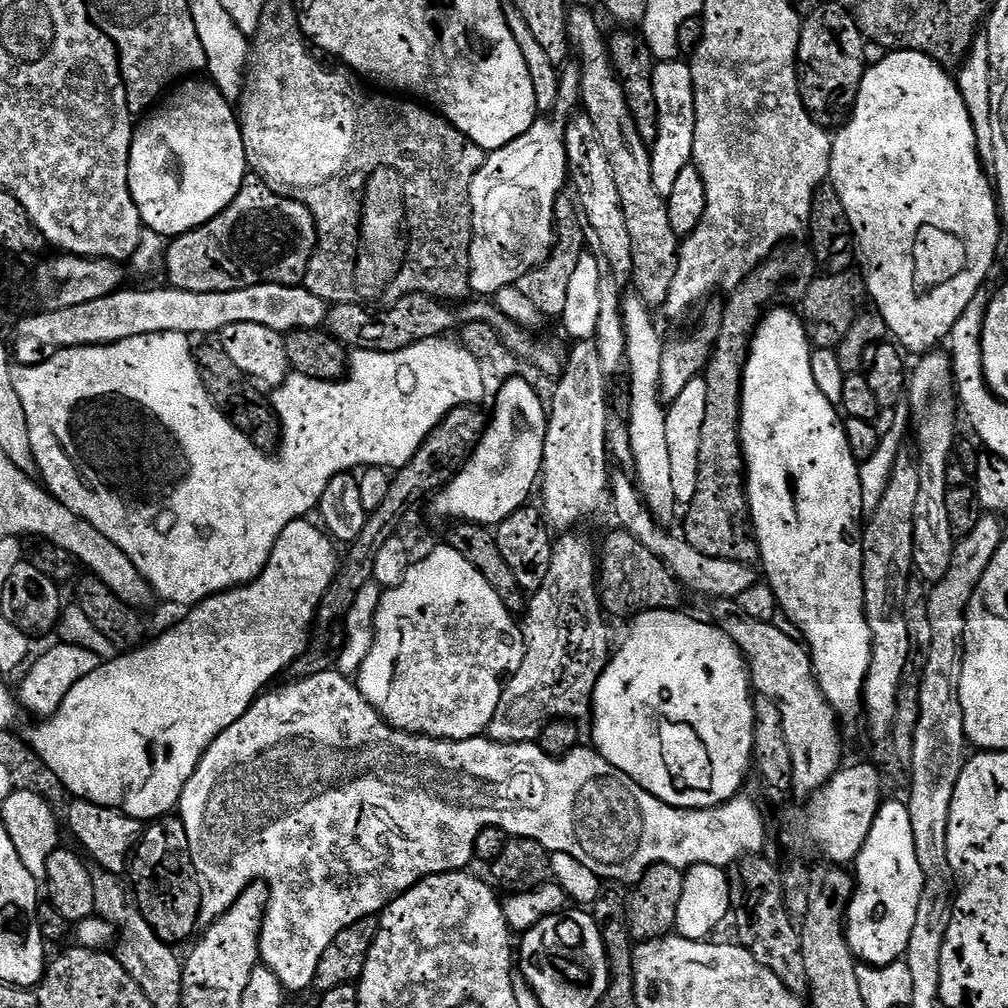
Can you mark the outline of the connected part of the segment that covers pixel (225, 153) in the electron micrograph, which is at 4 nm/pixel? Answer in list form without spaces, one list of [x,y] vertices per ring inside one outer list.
[[[189,78],[177,83],[163,103],[153,107],[132,133],[128,163],[130,194],[138,206],[141,225],[147,231],[149,228],[167,238],[175,238],[209,224],[219,212],[230,206],[230,202],[234,202],[250,172],[233,101],[227,100],[215,84],[200,79],[204,78]]]

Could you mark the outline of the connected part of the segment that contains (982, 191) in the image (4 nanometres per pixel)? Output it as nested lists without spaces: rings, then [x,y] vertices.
[[[889,51],[876,65],[869,67],[864,73],[856,105],[846,123],[832,136],[832,157],[828,180],[830,187],[842,198],[842,206],[846,206],[846,218],[850,218],[852,234],[856,242],[859,255],[864,256],[864,264],[868,267],[866,272],[866,292],[874,303],[875,311],[886,322],[889,333],[894,337],[895,343],[905,353],[927,354],[937,347],[939,340],[944,340],[952,332],[952,327],[960,324],[960,318],[966,306],[981,293],[980,287],[996,260],[996,251],[1000,248],[1000,210],[993,181],[986,171],[976,149],[976,135],[974,126],[970,122],[970,114],[966,110],[966,102],[962,102],[962,94],[955,79],[947,76],[945,65],[931,60],[925,52]]]

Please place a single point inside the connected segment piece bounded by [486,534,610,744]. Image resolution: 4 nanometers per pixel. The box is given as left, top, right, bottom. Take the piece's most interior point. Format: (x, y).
(553, 683)

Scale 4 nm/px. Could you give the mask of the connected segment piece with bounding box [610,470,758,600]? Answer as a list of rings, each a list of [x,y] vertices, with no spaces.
[[[616,470],[611,473],[610,504],[611,500],[612,508],[616,511],[616,520],[620,523],[617,525],[634,538],[638,538],[638,542],[642,542],[646,550],[653,552],[685,589],[693,588],[704,596],[712,596],[711,598],[736,600],[745,590],[750,590],[750,586],[757,584],[758,572],[753,565],[730,562],[726,558],[710,558],[702,554],[702,550],[694,550],[694,546],[690,546],[688,541],[679,535],[671,536],[645,507],[643,497],[627,471]]]

